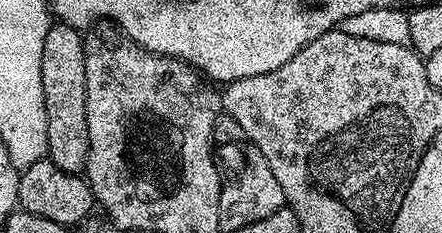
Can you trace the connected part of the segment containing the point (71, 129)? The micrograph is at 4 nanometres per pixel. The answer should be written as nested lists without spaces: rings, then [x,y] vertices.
[[[60,21],[50,26],[43,41],[41,80],[47,109],[47,157],[59,169],[81,173],[89,159],[89,134],[87,133],[87,73],[85,53],[87,43],[81,40],[78,28]]]

